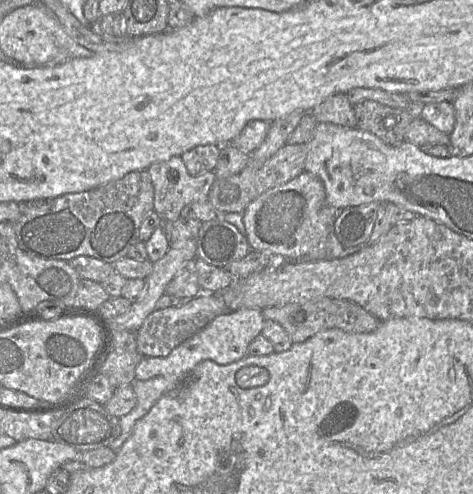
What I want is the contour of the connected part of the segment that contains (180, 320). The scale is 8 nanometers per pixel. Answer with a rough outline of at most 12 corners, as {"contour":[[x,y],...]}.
{"contour":[[220,293],[154,310],[137,351],[166,357],[229,313]]}

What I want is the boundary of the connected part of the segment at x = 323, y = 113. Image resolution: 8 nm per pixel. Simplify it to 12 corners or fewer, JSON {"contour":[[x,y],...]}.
{"contour":[[342,93],[310,113],[318,123],[357,127],[354,107]]}

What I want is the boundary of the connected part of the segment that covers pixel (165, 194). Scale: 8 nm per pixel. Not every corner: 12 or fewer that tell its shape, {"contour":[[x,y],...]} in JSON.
{"contour":[[181,156],[153,163],[154,210],[163,223],[207,201],[213,171],[192,176]]}

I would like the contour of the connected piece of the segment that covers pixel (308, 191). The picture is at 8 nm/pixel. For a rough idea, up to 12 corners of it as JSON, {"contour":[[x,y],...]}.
{"contour":[[303,172],[243,212],[252,250],[300,261],[338,210]]}

